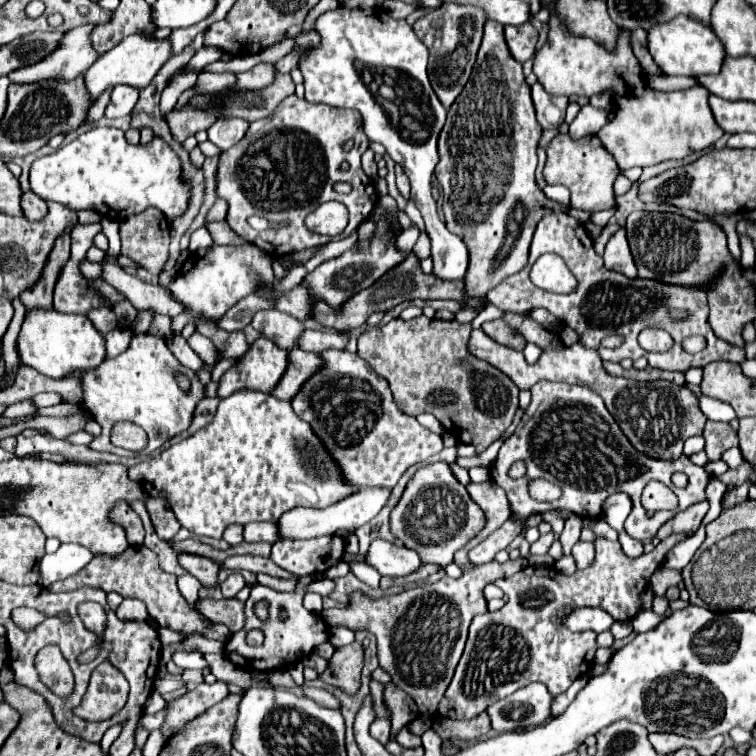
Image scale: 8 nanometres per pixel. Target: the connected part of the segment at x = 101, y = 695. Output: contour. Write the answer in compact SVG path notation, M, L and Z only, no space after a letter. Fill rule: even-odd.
M104 662L94 670L90 686L80 706L74 708L74 714L82 720L102 722L112 718L116 712L120 712L126 700L128 700L126 678L110 662Z

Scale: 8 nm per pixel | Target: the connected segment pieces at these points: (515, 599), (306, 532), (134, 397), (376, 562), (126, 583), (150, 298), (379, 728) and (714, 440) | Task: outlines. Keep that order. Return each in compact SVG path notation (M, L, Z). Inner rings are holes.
M598 536L594 542L596 564L584 572L564 576L554 568L526 566L510 578L496 580L494 584L504 590L508 602L500 610L484 612L472 620L464 654L440 708L450 710L450 718L466 720L532 682L546 684L552 696L568 690L568 686L590 668L598 644L596 632L570 632L562 624L562 618L576 608L604 608L616 621L634 618L642 608L640 596L648 588L650 576L660 568L666 552L684 538L686 536L668 536L652 552L628 558L618 542L616 546L604 546L612 542Z
M366 486L326 508L302 508L302 506L292 508L284 512L278 520L278 536L282 540L308 540L308 538L318 538L324 534L336 534L338 530L356 530L368 524L382 510L386 500L390 498L390 492L392 490L384 486Z
M134 332L130 346L124 354L102 362L94 370L84 372L80 376L80 384L84 394L80 404L82 410L86 410L102 426L102 434L94 438L94 442L90 442L88 446L96 452L112 452L118 456L136 456L136 452L112 446L110 428L118 420L130 420L146 430L148 446L142 452L138 452L138 456L140 454L146 456L146 454L152 454L156 448L160 448L166 440L184 432L192 422L196 404L204 398L204 384L196 380L194 370L184 368L176 360L176 356L168 350L164 338L144 334L144 332ZM178 372L190 380L188 392L182 392L182 388L178 386L178 380L176 380Z
M376 538L370 544L366 562L374 566L382 576L406 576L420 568L420 558L406 546L396 546L388 540Z
M130 546L118 558L94 556L94 560L86 568L82 568L78 574L50 584L50 590L52 592L70 592L70 590L78 590L82 586L102 588L104 592L118 592L122 598L140 598L142 602L146 602L148 614L158 622L158 626L166 626L166 628L172 628L176 632L184 632L184 634L198 632L202 636L223 643L226 643L225 641L232 636L232 632L226 626L204 620L186 602L186 598L180 594L180 590L176 586L176 576L164 572L158 566L158 556L146 546Z
M102 262L102 280L112 284L116 290L124 292L124 296L138 310L152 308L158 314L164 314L170 318L176 316L176 302L168 296L168 292L162 286L142 282L140 278L126 274L118 264Z
M376 718L376 720L370 724L370 736L376 738L380 744L388 744L388 740L392 738L388 718Z
M708 420L706 426L704 426L702 436L706 440L704 452L708 454L710 460L720 460L724 450L728 450L732 446L738 446L738 436L732 430L732 426L726 424L726 422L712 422L712 420Z

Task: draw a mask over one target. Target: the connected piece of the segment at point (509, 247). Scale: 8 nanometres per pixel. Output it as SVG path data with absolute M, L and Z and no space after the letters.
M486 22L484 25L484 33L480 46L480 54L478 54L478 60L476 60L476 66L474 66L474 72L464 88L464 92L456 98L456 102L452 104L452 108L448 110L448 118L446 118L446 124L440 132L440 138L438 138L438 154L440 154L440 162L436 166L436 178L440 182L440 188L442 188L442 196L444 196L444 214L446 214L446 228L460 236L468 248L468 272L464 276L464 304L472 298L478 298L482 300L494 286L498 286L504 278L520 272L526 264L528 264L528 252L530 252L530 242L532 242L532 234L536 230L536 224L542 216L546 216L548 212L566 212L562 206L558 206L556 202L548 202L548 198L544 196L544 192L536 186L534 182L534 172L536 172L536 148L538 148L538 140L540 140L540 134L542 134L542 128L536 120L536 110L534 110L534 104L532 104L532 98L530 98L530 86L526 84L524 80L524 74L522 74L522 64L514 60L514 56L510 54L508 46L505 42L503 26L497 22Z

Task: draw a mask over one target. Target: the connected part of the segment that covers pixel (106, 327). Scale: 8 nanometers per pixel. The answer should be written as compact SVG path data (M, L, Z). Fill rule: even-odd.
M100 306L100 308L92 308L88 314L86 314L92 324L102 332L102 334L108 334L110 330L114 330L118 326L118 320L116 320L116 314L106 308L106 306Z

